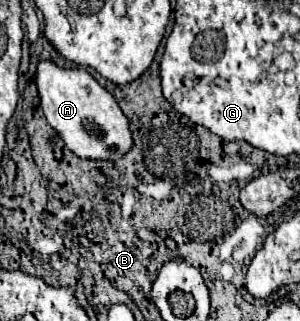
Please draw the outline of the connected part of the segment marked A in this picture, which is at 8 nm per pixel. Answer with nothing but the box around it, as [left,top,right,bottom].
[35,62,133,160]

